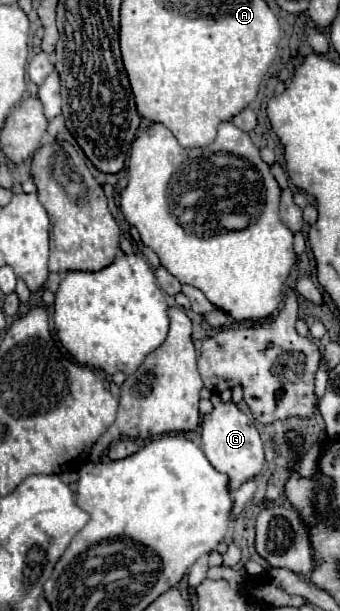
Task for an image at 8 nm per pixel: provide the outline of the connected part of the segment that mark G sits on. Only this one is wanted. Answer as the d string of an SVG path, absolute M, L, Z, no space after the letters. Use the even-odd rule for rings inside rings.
M212 394L214 410L204 416L200 428L202 428L202 450L208 458L208 462L228 476L228 488L238 490L242 484L246 484L250 478L258 476L264 466L264 446L260 440L260 434L256 430L256 424L250 416L238 410L232 402L220 402L218 394Z

